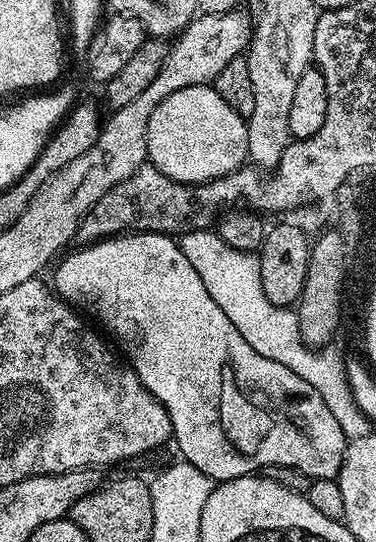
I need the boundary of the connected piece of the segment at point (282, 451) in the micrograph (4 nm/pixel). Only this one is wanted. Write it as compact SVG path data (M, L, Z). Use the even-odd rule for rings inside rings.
M130 231L115 237L107 237L104 241L85 243L77 248L81 249L75 250L74 253L66 252L56 262L58 265L57 270L53 273L53 281L51 280L52 288L62 301L67 301L78 310L84 311L90 318L92 318L91 316L98 317L102 325L100 328L114 342L117 340L125 348L124 356L131 368L139 375L143 387L147 387L147 391L151 391L151 395L155 395L155 399L159 399L159 403L163 403L173 428L172 444L177 444L177 449L181 452L178 454L184 460L199 467L199 471L203 471L203 475L207 475L215 483L230 481L236 477L248 478L250 475L256 474L253 472L263 468L264 465L297 468L314 479L318 477L336 478L337 474L341 472L341 464L345 458L347 438L343 435L343 427L339 427L339 419L335 419L335 415L331 415L327 403L323 403L323 395L319 395L319 391L315 391L315 387L311 387L311 383L307 383L307 379L299 379L299 375L295 375L295 371L291 371L291 367L283 367L283 363L275 363L275 359L267 359L267 355L259 355L259 351L255 351L255 347L251 347L251 343L247 343L247 339L243 339L243 335L239 335L235 323L231 323L231 319L227 319L227 315L223 315L223 307L219 307L219 303L215 303L215 299L211 299L207 287L203 287L203 279L199 279L199 271L195 271L195 267L191 267L191 259L187 259L187 255L183 255L180 244L172 236L163 233Z

